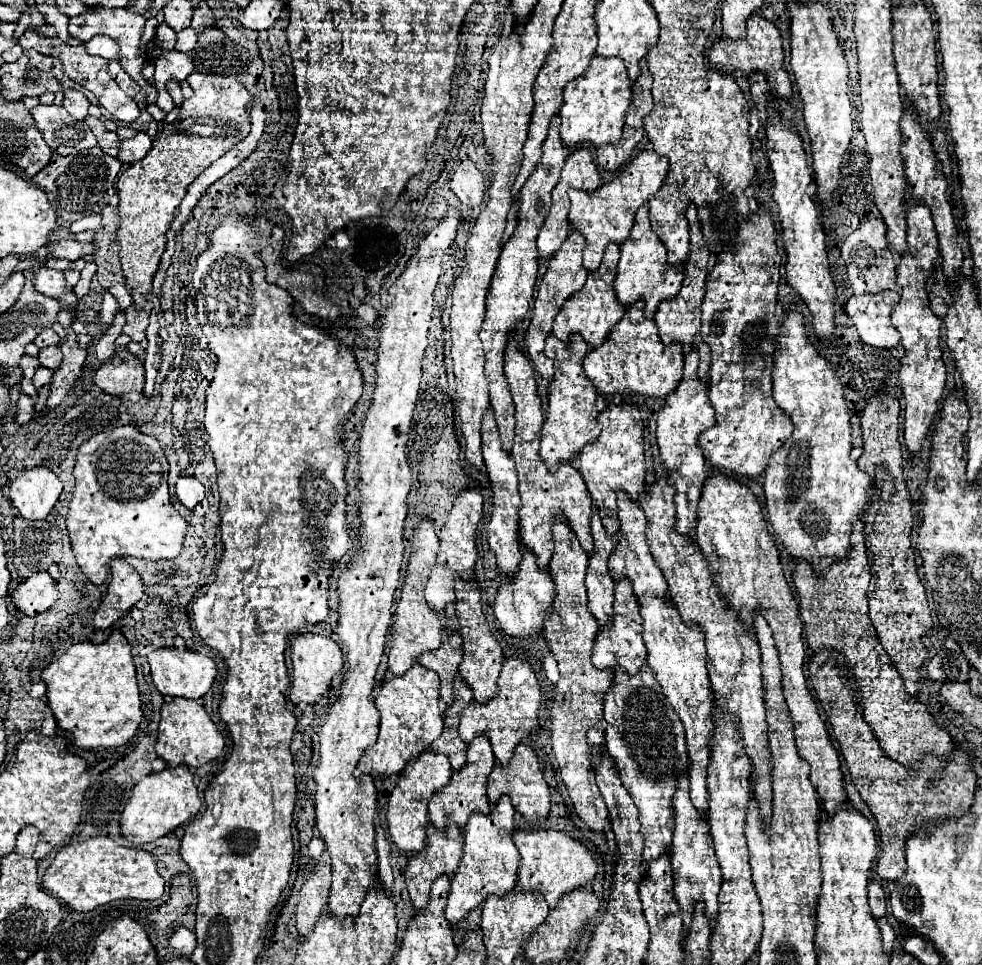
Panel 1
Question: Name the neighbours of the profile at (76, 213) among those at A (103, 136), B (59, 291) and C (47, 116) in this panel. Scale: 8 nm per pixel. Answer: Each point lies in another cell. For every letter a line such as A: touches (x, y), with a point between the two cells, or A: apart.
A: touches (105, 152)
B: apart
C: touches (74, 153)

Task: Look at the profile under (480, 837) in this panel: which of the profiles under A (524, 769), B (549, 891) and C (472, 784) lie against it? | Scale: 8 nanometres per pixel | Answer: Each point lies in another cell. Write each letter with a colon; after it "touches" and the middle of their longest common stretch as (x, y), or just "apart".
A: touches (509, 799)
B: touches (519, 858)
C: touches (475, 812)

